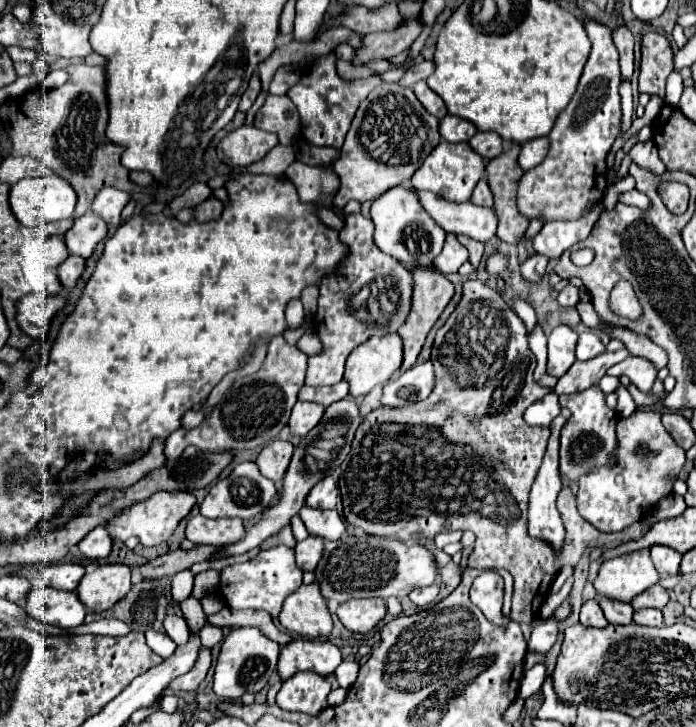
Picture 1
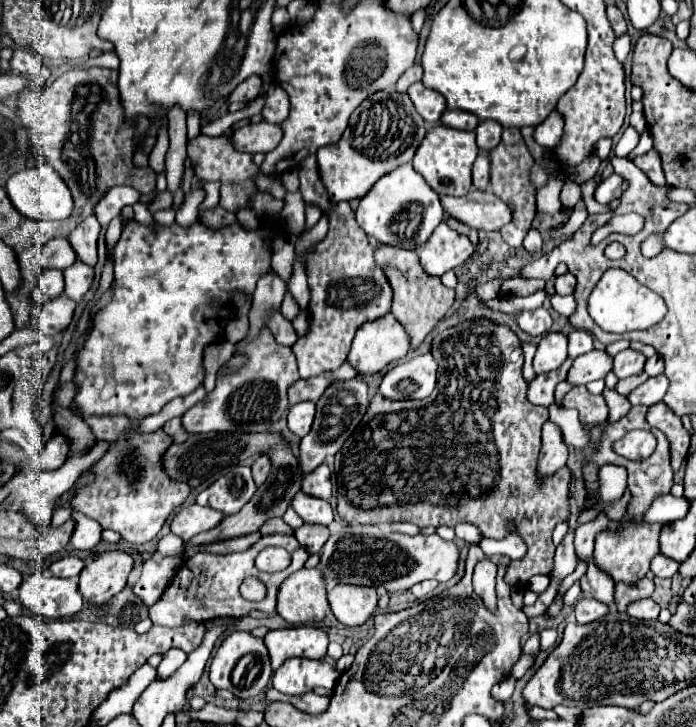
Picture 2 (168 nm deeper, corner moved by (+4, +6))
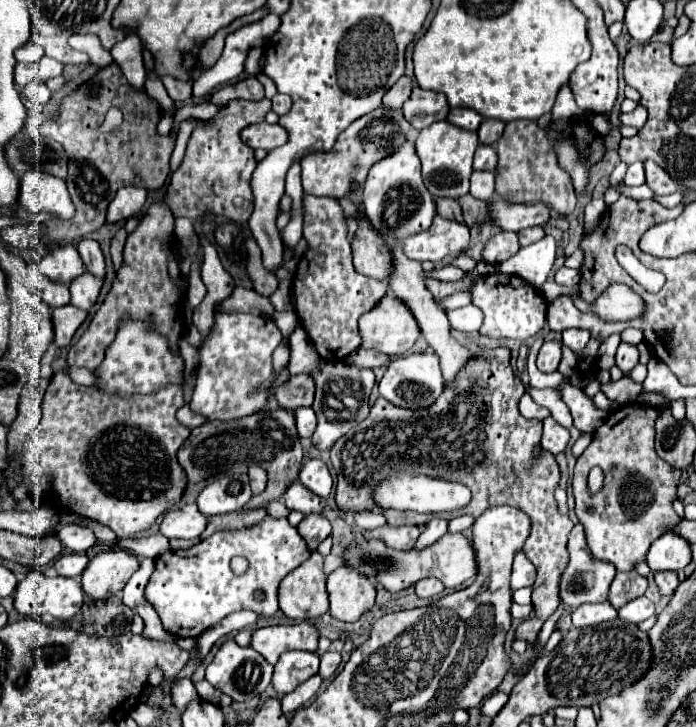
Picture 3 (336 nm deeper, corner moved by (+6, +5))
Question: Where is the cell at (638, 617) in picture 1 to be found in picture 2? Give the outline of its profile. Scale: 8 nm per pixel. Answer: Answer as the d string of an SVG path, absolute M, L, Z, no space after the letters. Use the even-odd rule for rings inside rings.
M644 598L644 600L638 600L638 602L632 602L626 610L632 618L644 618L644 620L656 620L658 618L658 612L660 612L660 606L652 600L652 598Z

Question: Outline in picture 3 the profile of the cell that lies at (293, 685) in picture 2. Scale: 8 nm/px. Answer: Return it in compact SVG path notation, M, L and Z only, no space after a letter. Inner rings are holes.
M286 651L274 665L272 685L276 693L286 695L292 693L300 683L318 673L320 659L316 653L306 651Z

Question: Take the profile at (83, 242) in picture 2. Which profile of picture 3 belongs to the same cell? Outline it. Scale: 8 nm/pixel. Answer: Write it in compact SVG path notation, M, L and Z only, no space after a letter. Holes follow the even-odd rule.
M82 239L78 245L76 245L82 261L84 261L84 267L86 271L90 271L92 275L98 275L98 277L104 277L104 255L100 251L100 245L92 239Z

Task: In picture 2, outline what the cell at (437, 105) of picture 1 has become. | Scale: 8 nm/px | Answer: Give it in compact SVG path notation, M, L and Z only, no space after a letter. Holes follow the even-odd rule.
M416 82L408 88L408 96L416 112L424 118L426 124L438 124L442 112L446 110L446 98L440 92L426 88L422 82Z

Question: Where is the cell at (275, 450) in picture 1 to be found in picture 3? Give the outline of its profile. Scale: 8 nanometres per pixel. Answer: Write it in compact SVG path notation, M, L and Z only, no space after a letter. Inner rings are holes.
M254 465L254 467L250 467L248 475L250 475L252 493L254 493L254 495L262 493L262 491L264 491L264 487L266 487L266 471L264 471L260 465Z

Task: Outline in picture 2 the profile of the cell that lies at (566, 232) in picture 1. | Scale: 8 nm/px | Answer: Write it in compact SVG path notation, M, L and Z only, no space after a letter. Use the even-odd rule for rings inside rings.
M612 174L612 176L608 176L608 178L596 188L596 200L598 200L600 204L610 204L612 200L620 198L626 188L628 188L628 182L626 182L622 176Z

